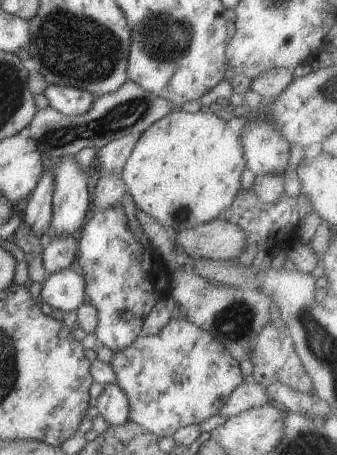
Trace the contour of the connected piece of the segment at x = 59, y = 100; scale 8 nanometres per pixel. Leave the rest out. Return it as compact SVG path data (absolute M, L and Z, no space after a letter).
M47 85L43 95L48 100L49 107L61 114L73 116L87 112L95 98L86 90L63 85Z

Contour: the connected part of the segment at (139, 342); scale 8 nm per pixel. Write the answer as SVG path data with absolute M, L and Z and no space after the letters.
M179 307L175 308L173 314L175 314L175 316L172 316L169 319L169 322L157 334L147 335L144 337L138 336L126 347L112 351L111 360L108 362L115 373L116 383L126 394L128 400L129 414L127 420L133 421L140 427L143 427L145 431L153 433L158 439L163 438L163 436L172 436L178 428L184 427L185 425L198 425L201 421L217 415L220 412L220 408L228 399L228 396L234 391L234 388L239 386L243 381L251 379L250 377L243 379L241 372L239 372L238 360L233 359L232 356L223 348L223 345L214 338L211 338L210 334L205 333L204 330L201 330L196 324L190 323L186 317L183 316L183 312L179 310Z

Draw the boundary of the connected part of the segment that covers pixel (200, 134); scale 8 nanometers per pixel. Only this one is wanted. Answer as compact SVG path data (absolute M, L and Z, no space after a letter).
M171 110L139 134L122 168L122 181L126 184L134 206L154 218L161 226L174 231L192 229L203 221L218 217L230 205L241 184L239 176L246 166L239 134L231 131L224 120L209 110L188 113Z

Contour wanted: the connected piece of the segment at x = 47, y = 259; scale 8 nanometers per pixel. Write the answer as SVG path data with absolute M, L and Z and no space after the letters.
M71 234L47 238L43 243L41 264L46 274L69 267L77 252L77 242Z

